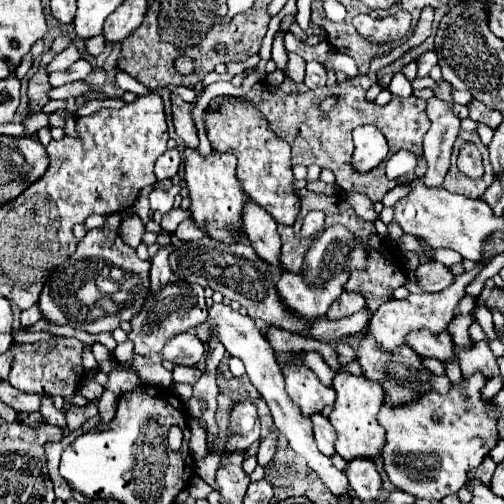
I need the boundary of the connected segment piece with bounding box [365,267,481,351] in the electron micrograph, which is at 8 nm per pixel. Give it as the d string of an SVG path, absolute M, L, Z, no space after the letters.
M481 267L473 269L473 271L465 271L463 275L455 277L455 283L439 293L423 293L423 295L409 295L405 299L389 299L385 303L379 305L379 309L371 315L369 323L367 323L367 329L365 333L367 335L373 335L377 345L383 349L383 351L395 351L399 347L405 345L407 341L407 335L409 333L415 333L415 331L421 331L421 329L427 329L431 331L433 335L439 335L443 331L447 331L449 327L449 321L455 317L455 307L457 303L465 297L465 287L475 279L475 275L479 273Z

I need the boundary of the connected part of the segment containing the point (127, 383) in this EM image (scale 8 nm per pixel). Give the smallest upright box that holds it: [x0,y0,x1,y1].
[105,370,141,395]

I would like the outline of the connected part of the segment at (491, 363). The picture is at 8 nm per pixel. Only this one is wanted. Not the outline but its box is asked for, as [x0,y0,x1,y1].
[457,341,499,379]

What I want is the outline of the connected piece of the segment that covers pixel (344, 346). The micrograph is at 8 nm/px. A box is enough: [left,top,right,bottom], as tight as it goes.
[337,341,355,367]

